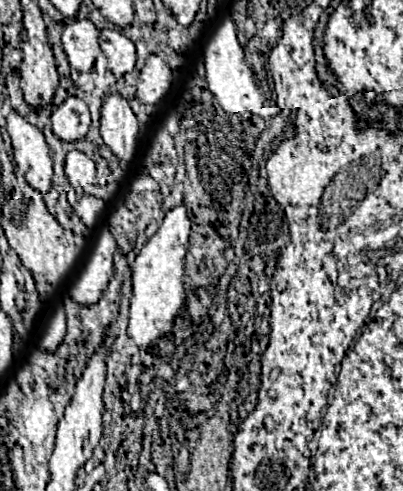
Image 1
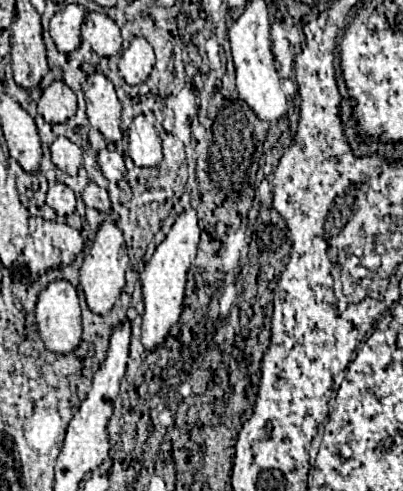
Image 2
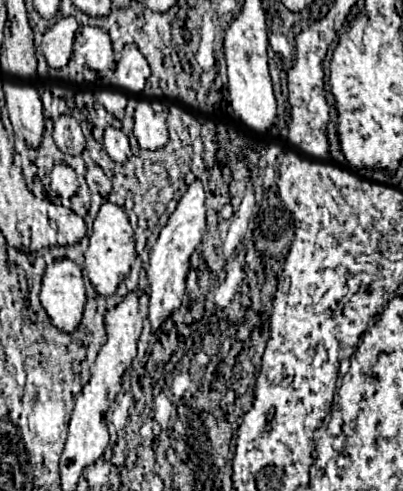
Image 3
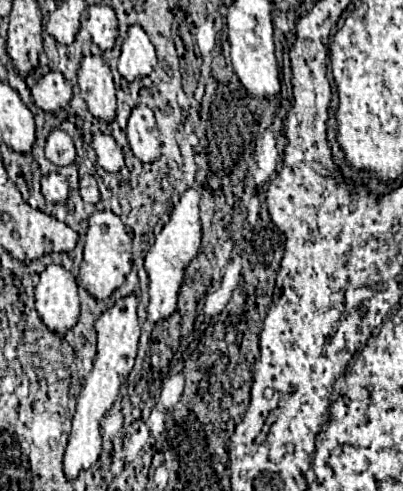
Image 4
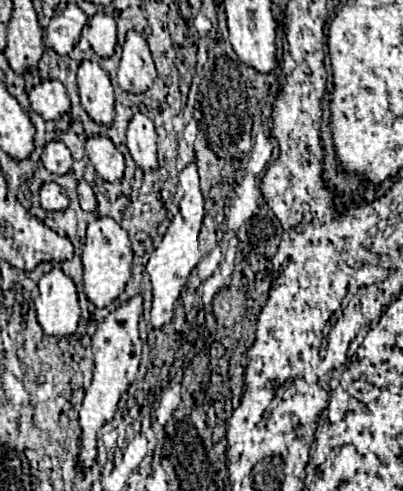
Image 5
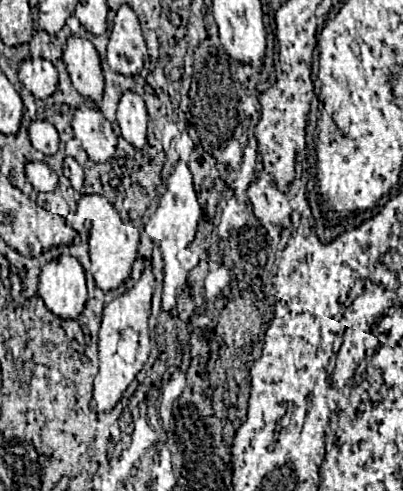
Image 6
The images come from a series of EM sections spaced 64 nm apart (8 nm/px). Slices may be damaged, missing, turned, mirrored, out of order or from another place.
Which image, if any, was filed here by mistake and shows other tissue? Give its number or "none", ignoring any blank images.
none

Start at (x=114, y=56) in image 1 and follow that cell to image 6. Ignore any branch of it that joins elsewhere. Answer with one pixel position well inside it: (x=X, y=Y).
(x=93, y=12)

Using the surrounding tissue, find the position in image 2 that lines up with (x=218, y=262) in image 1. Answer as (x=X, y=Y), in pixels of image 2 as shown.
(x=223, y=272)

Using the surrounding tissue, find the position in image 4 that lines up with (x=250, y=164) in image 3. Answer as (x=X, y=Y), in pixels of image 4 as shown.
(x=242, y=185)

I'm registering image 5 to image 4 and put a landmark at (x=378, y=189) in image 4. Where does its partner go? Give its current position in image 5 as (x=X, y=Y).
(x=378, y=176)

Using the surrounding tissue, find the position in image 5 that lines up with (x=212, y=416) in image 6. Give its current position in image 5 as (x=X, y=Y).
(x=204, y=426)

